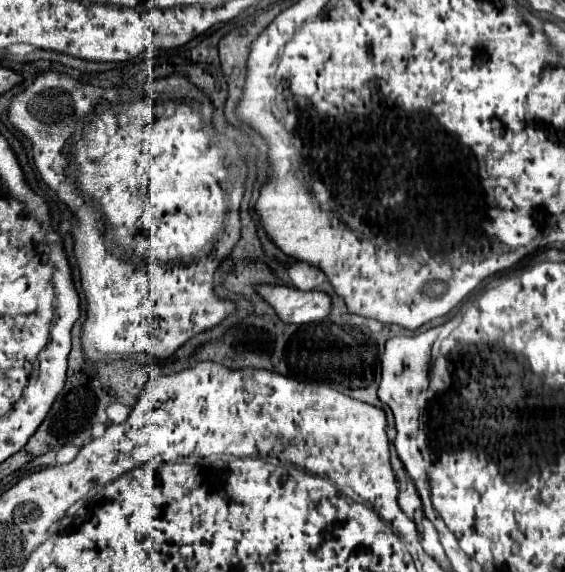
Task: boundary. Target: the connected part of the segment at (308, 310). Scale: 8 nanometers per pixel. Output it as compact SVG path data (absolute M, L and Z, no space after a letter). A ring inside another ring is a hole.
M258 284L254 286L254 290L274 308L276 316L284 324L318 322L330 314L328 294L318 290L302 292L292 286L276 286L276 284Z

